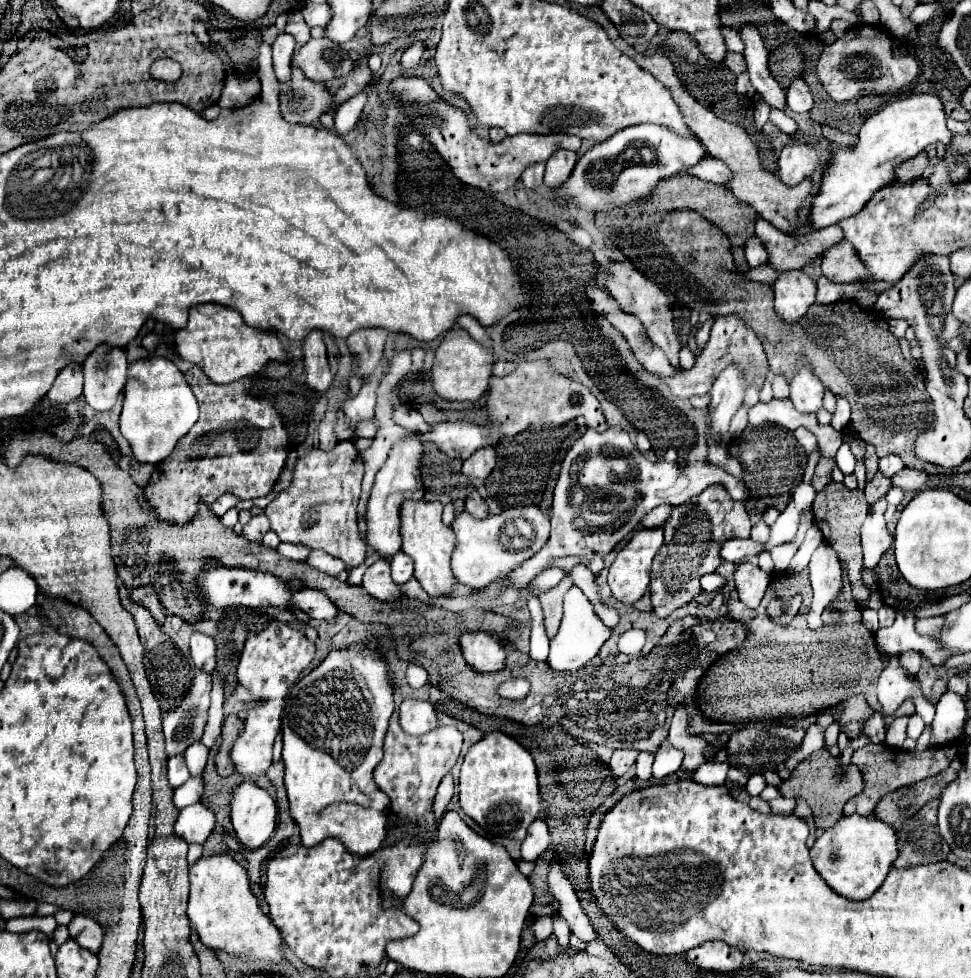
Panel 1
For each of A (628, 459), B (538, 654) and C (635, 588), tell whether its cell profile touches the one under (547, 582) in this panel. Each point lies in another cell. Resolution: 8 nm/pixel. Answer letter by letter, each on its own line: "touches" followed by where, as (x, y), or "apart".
A: touches (533, 578)
B: touches (529, 598)
C: apart

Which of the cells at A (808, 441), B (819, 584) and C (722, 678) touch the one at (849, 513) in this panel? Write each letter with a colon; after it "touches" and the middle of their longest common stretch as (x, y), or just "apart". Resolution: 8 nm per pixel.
A: apart
B: touches (835, 553)
C: touches (851, 586)

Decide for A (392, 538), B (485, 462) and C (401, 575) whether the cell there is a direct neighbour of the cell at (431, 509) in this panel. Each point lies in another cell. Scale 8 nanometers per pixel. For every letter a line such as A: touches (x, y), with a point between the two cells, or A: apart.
A: touches (400, 519)
B: apart
C: touches (411, 559)

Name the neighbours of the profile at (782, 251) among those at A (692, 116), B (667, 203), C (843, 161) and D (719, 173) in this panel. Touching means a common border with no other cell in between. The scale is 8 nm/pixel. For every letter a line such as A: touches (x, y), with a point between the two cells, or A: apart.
A: touches (773, 225)
B: touches (754, 225)
C: touches (827, 226)
D: apart

